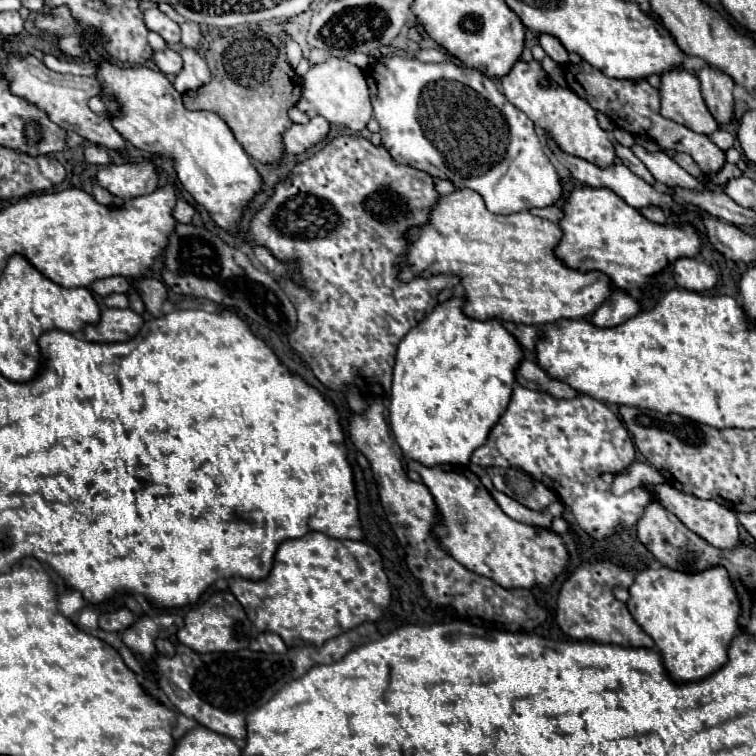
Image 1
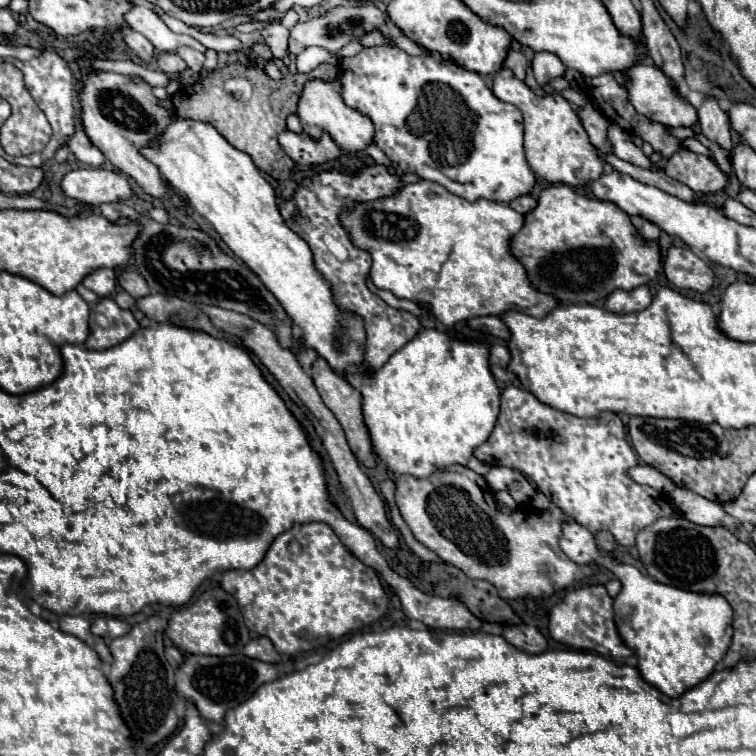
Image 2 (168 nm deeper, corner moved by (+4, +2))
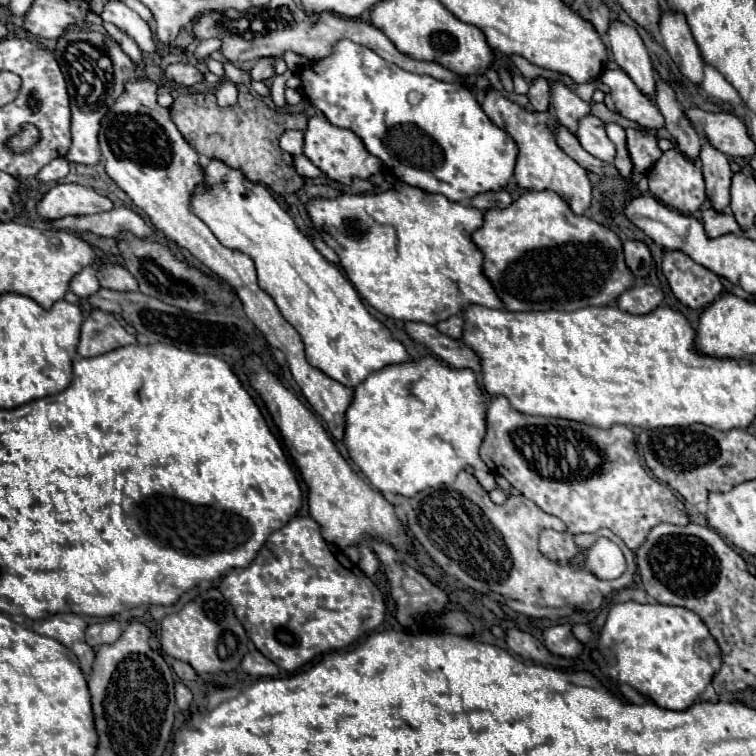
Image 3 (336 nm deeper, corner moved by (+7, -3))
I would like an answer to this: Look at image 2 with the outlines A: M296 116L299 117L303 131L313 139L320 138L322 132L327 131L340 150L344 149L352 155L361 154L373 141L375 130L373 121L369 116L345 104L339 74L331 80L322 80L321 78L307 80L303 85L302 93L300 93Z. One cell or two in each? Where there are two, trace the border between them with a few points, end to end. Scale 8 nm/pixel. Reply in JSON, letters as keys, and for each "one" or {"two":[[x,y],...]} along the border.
{"A":"one"}

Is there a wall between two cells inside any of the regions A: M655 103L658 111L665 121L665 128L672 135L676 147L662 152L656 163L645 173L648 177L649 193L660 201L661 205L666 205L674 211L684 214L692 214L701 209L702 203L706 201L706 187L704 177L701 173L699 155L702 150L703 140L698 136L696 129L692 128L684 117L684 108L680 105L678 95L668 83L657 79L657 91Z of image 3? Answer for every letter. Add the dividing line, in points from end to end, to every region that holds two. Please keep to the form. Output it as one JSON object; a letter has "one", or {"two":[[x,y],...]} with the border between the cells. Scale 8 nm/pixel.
{"A":{"two":[[676,146],[687,158],[697,164]]}}

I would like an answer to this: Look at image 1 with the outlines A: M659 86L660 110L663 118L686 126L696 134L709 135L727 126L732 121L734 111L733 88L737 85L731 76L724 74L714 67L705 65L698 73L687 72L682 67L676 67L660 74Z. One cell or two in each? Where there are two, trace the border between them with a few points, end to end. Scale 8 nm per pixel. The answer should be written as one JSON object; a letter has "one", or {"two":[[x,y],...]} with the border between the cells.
{"A":{"two":[[696,74],[704,104],[720,127]]}}

